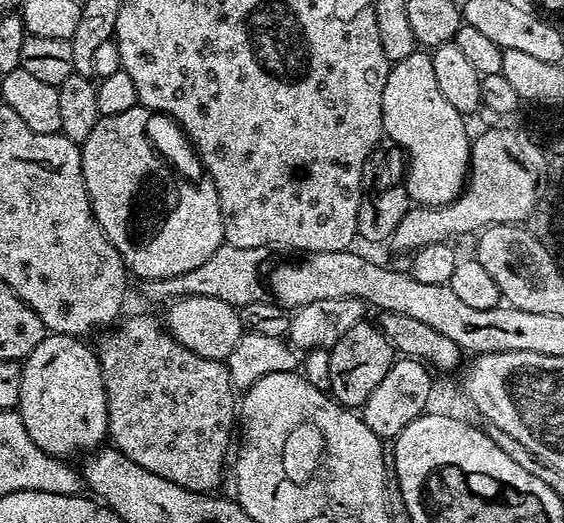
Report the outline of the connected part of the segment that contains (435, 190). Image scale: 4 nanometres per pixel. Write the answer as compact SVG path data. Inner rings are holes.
M419 48L412 56L391 65L388 84L384 84L382 128L385 137L408 155L406 190L411 203L446 206L462 193L470 173L472 145L466 122L464 115L440 93L430 54L425 49Z

